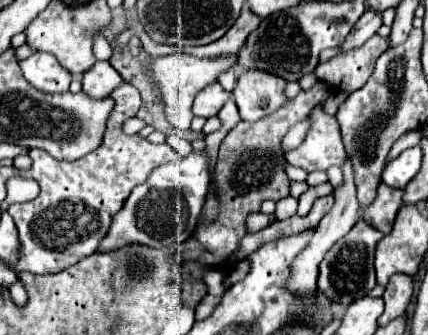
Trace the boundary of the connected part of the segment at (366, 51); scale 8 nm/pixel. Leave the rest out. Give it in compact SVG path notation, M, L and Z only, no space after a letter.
M376 33L362 47L348 51L344 55L336 55L328 63L318 65L316 75L320 81L330 85L332 89L350 95L352 91L360 89L368 81L376 59L386 49L388 49L388 39Z

